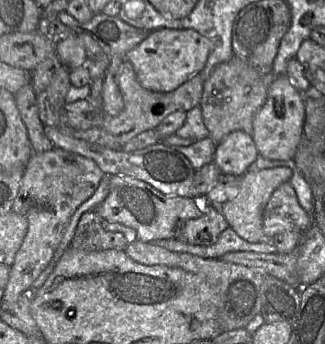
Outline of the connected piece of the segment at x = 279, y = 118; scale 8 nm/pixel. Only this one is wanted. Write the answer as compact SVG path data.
M285 74L276 76L268 88L265 104L253 119L252 137L259 155L274 161L294 159L303 138L304 121L305 96Z

